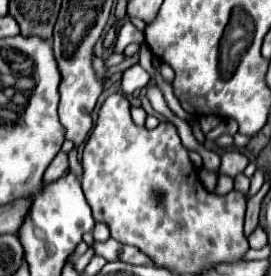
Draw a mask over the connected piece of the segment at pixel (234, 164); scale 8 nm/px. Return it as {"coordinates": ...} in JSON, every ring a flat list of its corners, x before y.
{"coordinates":[[235,150,235,152,225,152,225,154,221,156,221,174,227,174,227,176,235,178,237,174,241,174,241,172,245,170,247,164,249,164,247,156,241,154,239,150]]}

